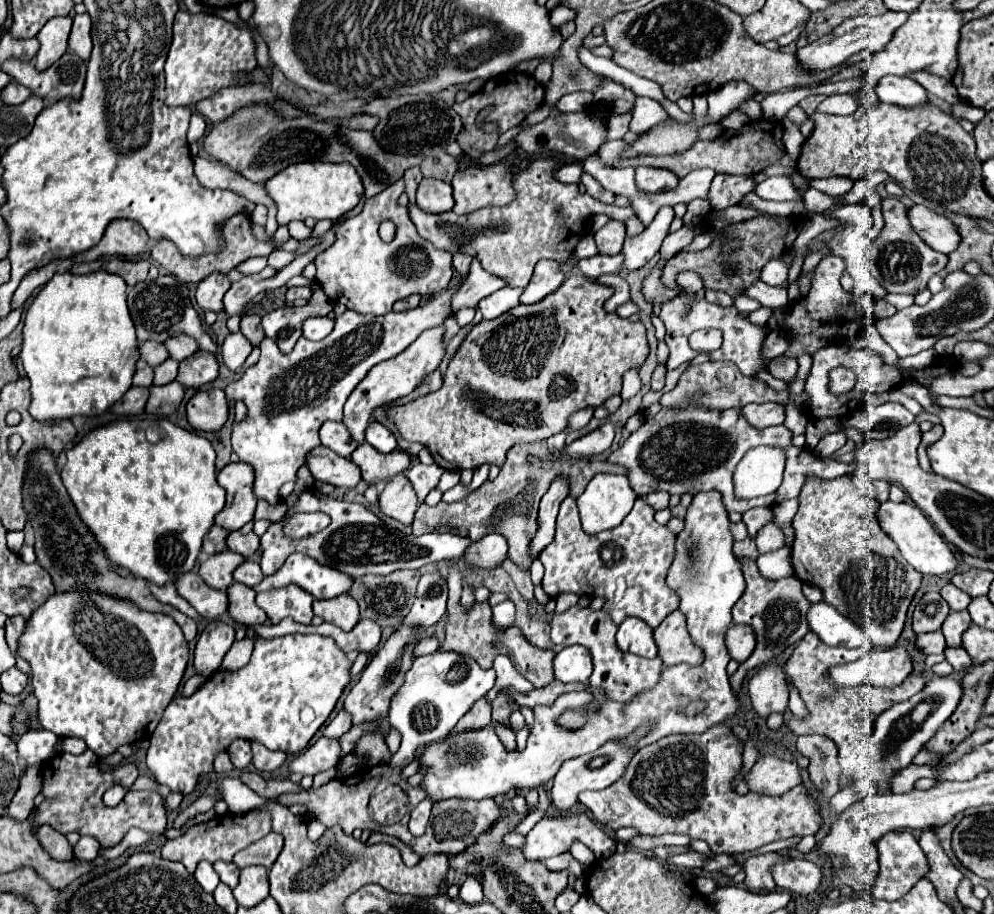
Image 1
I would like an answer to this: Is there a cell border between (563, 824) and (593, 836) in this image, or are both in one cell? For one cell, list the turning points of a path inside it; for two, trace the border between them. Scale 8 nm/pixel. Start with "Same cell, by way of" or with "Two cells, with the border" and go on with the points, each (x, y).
Same cell, by way of (589, 835)

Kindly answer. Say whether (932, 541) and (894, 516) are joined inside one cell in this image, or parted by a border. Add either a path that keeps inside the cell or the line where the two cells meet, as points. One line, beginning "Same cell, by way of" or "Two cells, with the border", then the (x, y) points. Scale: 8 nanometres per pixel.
Same cell, by way of (910, 537)

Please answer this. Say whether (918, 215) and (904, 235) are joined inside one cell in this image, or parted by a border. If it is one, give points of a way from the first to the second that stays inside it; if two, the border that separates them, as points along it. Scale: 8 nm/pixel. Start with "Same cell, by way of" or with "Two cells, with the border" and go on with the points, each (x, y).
Two cells, with the border (910, 208), (908, 216), (915, 233), (931, 249), (935, 249), (935, 251), (948, 256)

